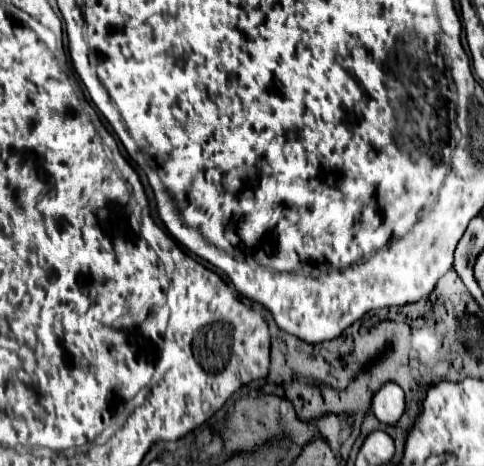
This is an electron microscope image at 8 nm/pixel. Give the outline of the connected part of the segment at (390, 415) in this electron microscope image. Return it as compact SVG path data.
M396 383L382 385L372 397L372 411L382 423L394 425L404 413L404 391Z

